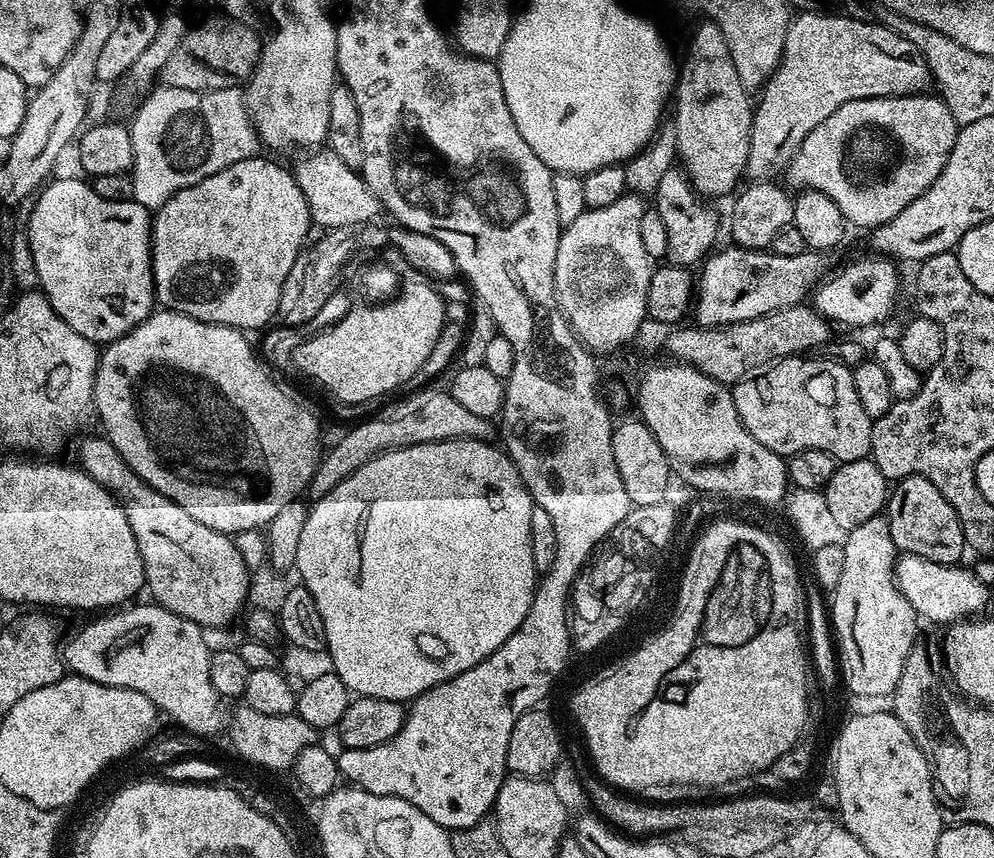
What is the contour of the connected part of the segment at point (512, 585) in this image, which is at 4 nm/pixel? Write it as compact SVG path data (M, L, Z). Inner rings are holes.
M443 440L433 444L415 444L409 448L396 448L393 452L383 452L378 458L366 462L366 466L354 470L354 474L350 478L338 482L338 486L334 486L334 490L330 490L326 495L319 497L315 501L316 505L313 506L312 504L308 508L308 517L305 520L302 536L299 539L295 571L300 572L299 583L306 590L310 590L314 602L318 602L318 614L322 614L322 626L326 626L326 656L332 659L331 671L335 672L338 678L342 678L342 682L347 686L349 693L356 696L382 698L383 700L411 702L424 692L430 691L434 686L444 684L447 680L453 680L458 674L478 666L478 662L482 662L487 656L494 654L494 650L498 650L498 646L502 646L502 642L506 642L510 638L510 634L514 634L518 630L518 626L522 626L522 622L534 602L534 594L538 587L538 573L534 566L534 550L530 546L530 514L534 505L532 495L530 495L527 486L522 482L514 462L509 458L503 447L496 445L495 448L494 445L495 443L487 440Z

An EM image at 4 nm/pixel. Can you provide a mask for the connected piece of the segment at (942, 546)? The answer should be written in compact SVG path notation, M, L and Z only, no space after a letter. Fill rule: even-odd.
M907 476L891 489L886 505L886 519L890 526L890 538L894 538L897 553L908 553L918 558L943 565L959 565L964 559L966 545L958 514L946 498L930 482L921 476Z

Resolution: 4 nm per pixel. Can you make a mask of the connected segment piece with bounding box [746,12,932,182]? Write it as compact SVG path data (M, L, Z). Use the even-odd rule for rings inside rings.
M799 13L786 34L780 64L754 104L747 179L768 182L779 172L787 173L788 163L795 158L810 130L826 122L838 106L862 98L918 96L927 93L931 84L932 71L919 52L884 24L856 21L845 14Z

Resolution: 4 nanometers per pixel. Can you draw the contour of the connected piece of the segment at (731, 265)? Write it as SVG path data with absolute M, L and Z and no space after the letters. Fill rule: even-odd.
M721 247L713 251L699 269L701 272L698 272L698 287L694 292L695 323L699 327L721 328L724 324L746 322L759 316L769 316L771 312L777 312L783 308L793 308L795 304L803 304L815 293L820 281L830 272L827 260L829 257L815 250L794 254L794 258L782 258L782 254L774 254L771 250L731 247L724 249Z

